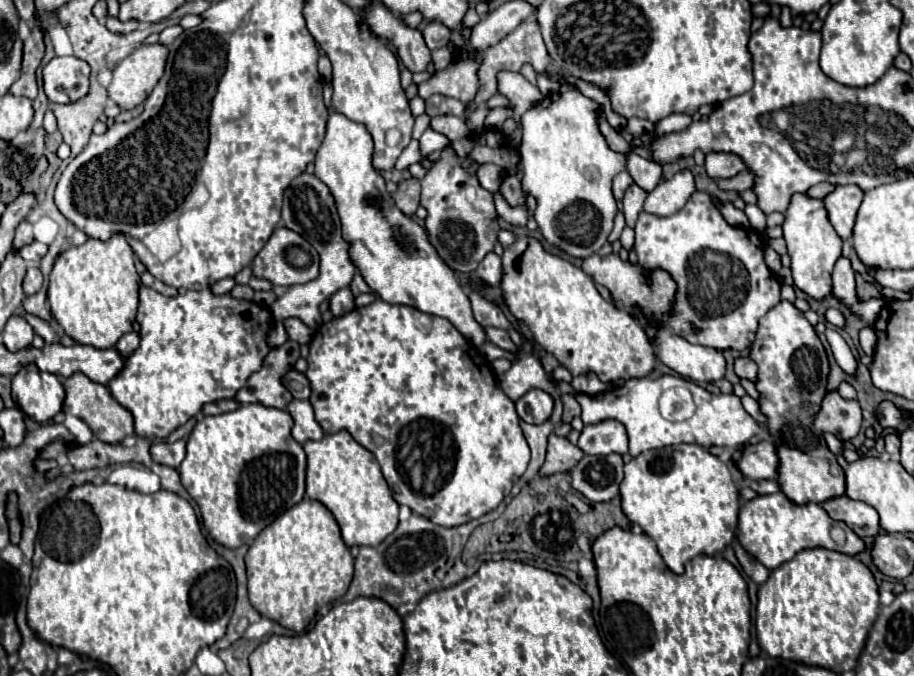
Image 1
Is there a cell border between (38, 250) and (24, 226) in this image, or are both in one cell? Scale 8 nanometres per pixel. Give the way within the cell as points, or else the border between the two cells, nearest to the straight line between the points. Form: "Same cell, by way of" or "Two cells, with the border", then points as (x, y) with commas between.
Two cells, with the border (18, 251), (20, 248), (22, 248), (22, 246), (27, 246), (28, 244), (31, 244), (35, 241)

